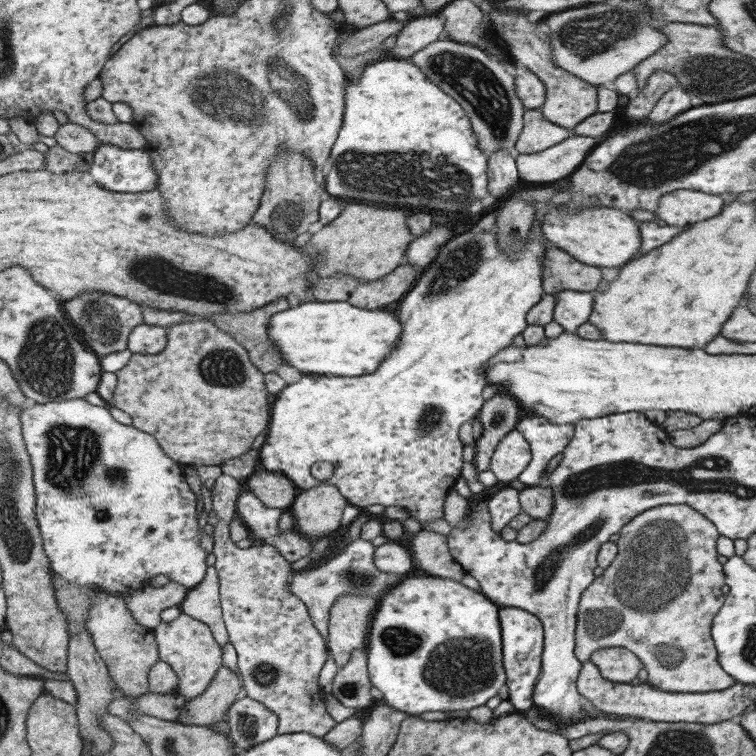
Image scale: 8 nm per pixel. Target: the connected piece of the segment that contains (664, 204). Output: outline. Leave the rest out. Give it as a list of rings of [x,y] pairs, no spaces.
[[[679,189],[661,195],[653,214],[667,225],[687,227],[719,214],[723,203],[719,195]]]

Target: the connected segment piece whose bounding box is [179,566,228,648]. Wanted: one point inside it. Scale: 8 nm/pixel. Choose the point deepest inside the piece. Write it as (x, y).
(202, 602)

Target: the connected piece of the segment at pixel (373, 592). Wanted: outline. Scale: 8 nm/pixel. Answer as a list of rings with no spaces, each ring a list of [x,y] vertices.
[[[361,537],[355,538],[349,541],[341,554],[337,554],[311,569],[295,571],[290,578],[289,588],[291,594],[298,596],[299,600],[303,601],[314,627],[323,637],[326,659],[318,674],[318,685],[324,694],[331,694],[332,680],[338,669],[328,649],[327,621],[328,612],[333,601],[339,595],[370,596],[378,599],[388,588],[396,585],[403,578],[403,576],[387,574],[377,570],[372,559],[373,549],[374,546],[370,541],[363,540]]]

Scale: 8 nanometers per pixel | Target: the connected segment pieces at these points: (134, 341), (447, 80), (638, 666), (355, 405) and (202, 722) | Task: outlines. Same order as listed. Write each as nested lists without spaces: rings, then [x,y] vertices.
[[[141,323],[131,329],[126,349],[132,354],[153,355],[161,352],[166,343],[166,327]]]
[[[433,41],[407,58],[435,86],[443,90],[461,106],[471,122],[478,147],[487,155],[502,150],[513,158],[518,155],[514,142],[522,129],[521,101],[514,91],[514,77],[510,68],[492,58],[480,48],[457,41]]]
[[[598,648],[590,654],[590,661],[613,683],[628,683],[642,669],[642,661],[626,648]]]
[[[467,231],[450,239],[444,247],[439,248],[435,259],[427,268],[422,270],[420,277],[410,286],[410,289],[404,294],[403,300],[399,302],[399,306],[395,310],[395,316],[399,321],[401,332],[396,345],[388,355],[383,357],[375,372],[353,378],[325,377],[324,375],[301,376],[298,382],[285,386],[283,392],[277,394],[275,402],[271,404],[271,418],[269,418],[269,426],[267,426],[267,440],[263,442],[263,456],[261,456],[261,450],[259,450],[259,464],[263,462],[261,468],[269,470],[269,472],[283,474],[285,478],[293,482],[298,491],[304,491],[321,483],[317,482],[315,478],[309,478],[309,466],[313,462],[325,460],[325,462],[331,462],[331,466],[333,466],[333,476],[325,482],[334,486],[340,492],[340,495],[348,501],[349,505],[362,509],[371,506],[371,504],[379,504],[379,506],[384,507],[401,506],[409,516],[419,521],[422,526],[425,526],[430,520],[443,518],[443,505],[448,496],[447,491],[453,487],[455,480],[461,476],[463,443],[458,437],[459,427],[475,419],[482,405],[481,390],[486,386],[483,366],[497,352],[512,344],[511,340],[517,334],[522,334],[522,330],[527,325],[525,315],[539,302],[543,295],[540,287],[541,272],[543,272],[543,244],[531,240],[529,234],[527,234],[523,249],[517,251],[517,253],[505,253],[505,251],[499,250],[494,231],[481,233]]]
[[[221,665],[207,688],[199,696],[185,702],[176,718],[177,722],[205,727],[225,720],[228,706],[241,687],[241,676]]]

